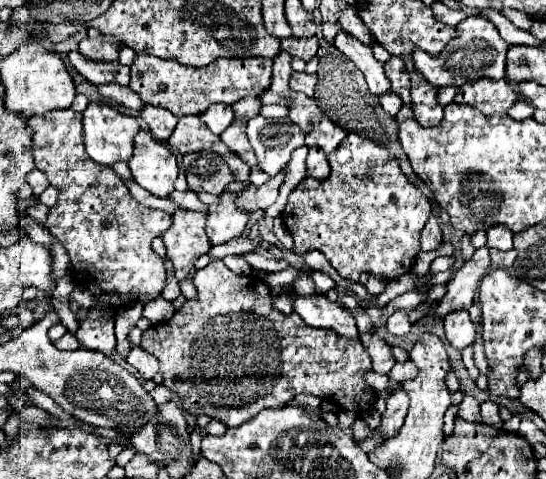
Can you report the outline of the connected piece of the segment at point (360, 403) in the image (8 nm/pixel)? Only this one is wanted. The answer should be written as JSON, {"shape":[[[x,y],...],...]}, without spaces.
{"shape":[[[214,259],[208,267],[198,269],[192,281],[198,295],[186,301],[170,321],[146,329],[140,343],[140,349],[160,361],[164,385],[180,397],[182,409],[192,415],[208,415],[228,427],[238,427],[262,409],[286,407],[298,393],[332,399],[338,407],[358,415],[374,407],[376,395],[364,381],[372,363],[360,339],[340,337],[332,329],[312,329],[296,313],[282,315],[274,307],[270,289],[260,277],[236,275],[222,259]]]}

